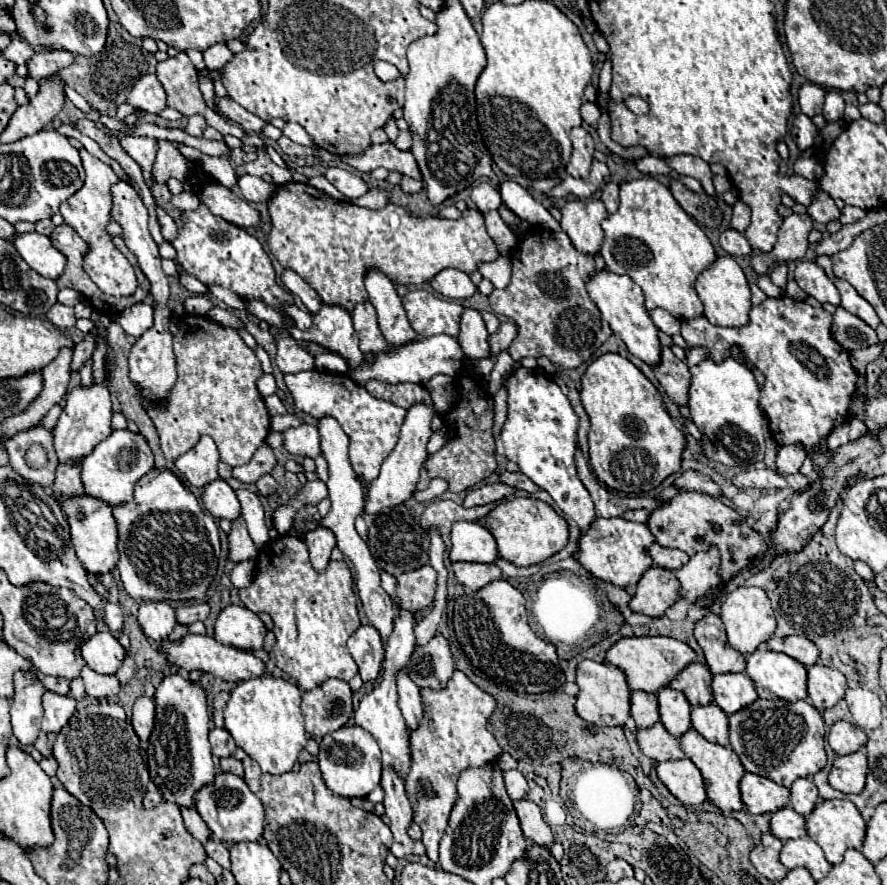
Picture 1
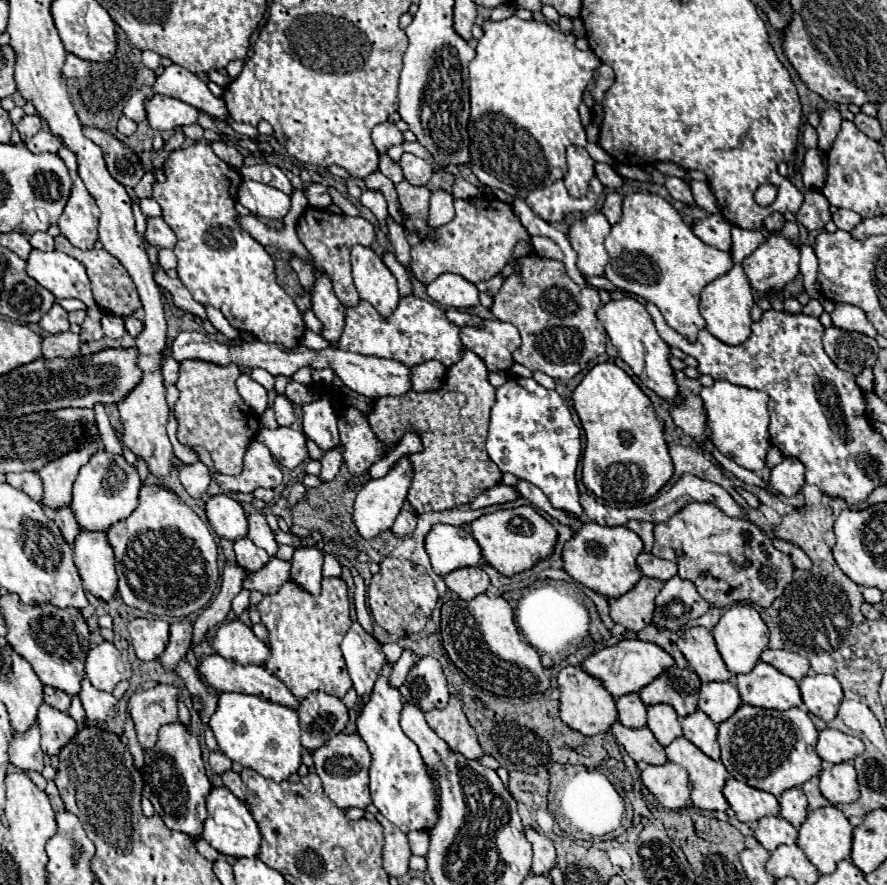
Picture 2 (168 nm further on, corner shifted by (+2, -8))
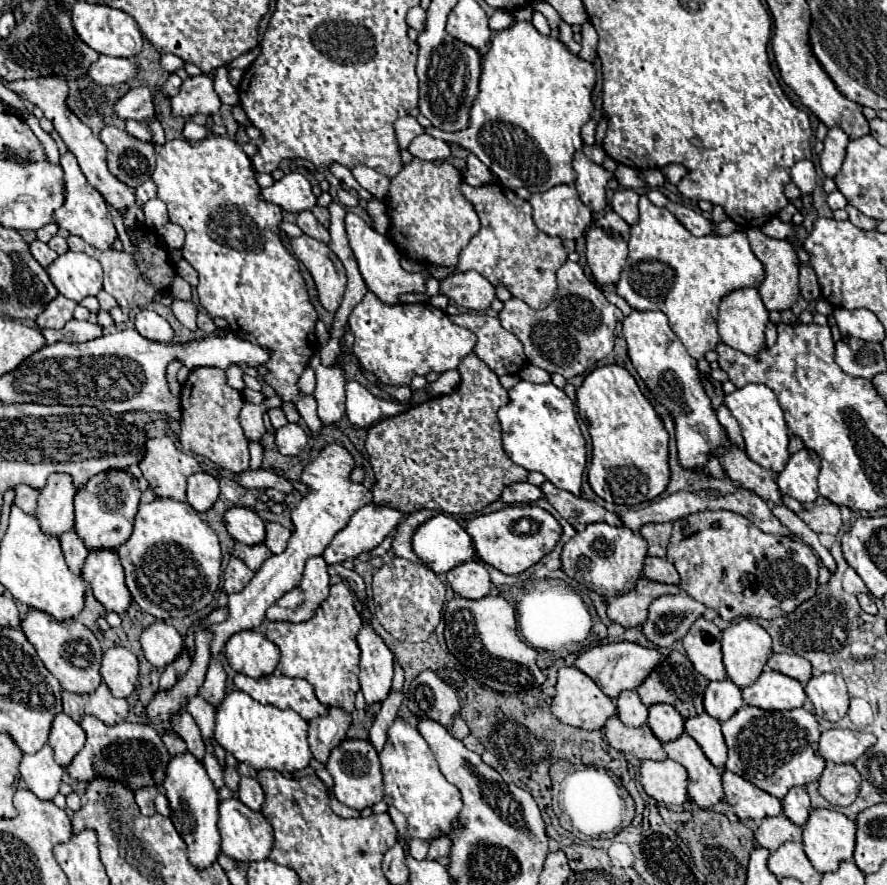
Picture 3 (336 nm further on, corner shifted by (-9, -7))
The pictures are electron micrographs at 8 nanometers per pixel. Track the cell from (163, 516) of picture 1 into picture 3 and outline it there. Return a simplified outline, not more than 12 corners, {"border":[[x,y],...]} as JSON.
{"border":[[173,499],[139,505],[119,549],[155,619],[201,615],[221,577],[215,531]]}

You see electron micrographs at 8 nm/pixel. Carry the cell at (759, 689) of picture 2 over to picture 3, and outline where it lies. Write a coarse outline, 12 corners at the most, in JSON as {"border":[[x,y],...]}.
{"border":[[765,669],[743,701],[765,711],[803,707],[797,679]]}

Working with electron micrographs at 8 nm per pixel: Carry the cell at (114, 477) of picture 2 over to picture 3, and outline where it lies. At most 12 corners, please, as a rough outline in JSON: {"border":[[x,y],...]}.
{"border":[[127,471],[91,477],[73,531],[89,551],[119,549],[141,491]]}

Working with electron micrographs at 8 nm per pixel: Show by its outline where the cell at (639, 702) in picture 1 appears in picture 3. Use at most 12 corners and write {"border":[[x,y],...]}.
{"border":[[635,691],[619,693],[617,717],[627,727],[647,723],[647,707]]}

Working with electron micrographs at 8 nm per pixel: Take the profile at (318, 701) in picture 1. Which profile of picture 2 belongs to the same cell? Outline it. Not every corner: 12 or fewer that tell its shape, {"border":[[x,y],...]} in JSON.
{"border":[[320,690],[300,702],[302,746],[312,752],[346,728],[348,708]]}

